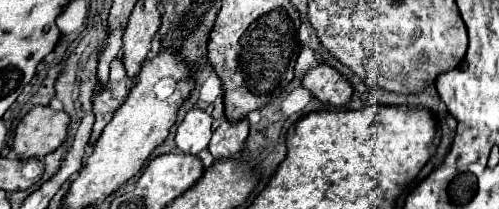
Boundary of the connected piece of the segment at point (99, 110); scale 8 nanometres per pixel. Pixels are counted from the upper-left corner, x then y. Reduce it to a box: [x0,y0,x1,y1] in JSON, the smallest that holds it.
[90,58,132,144]

